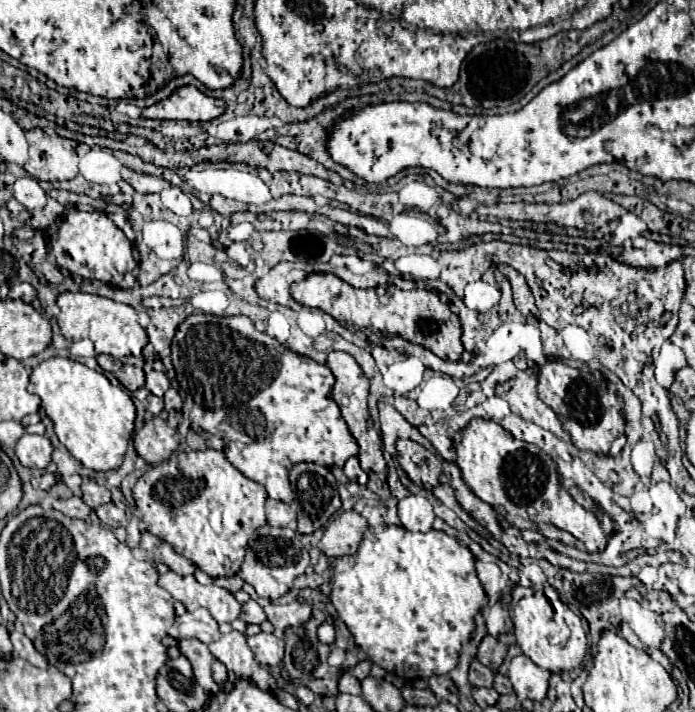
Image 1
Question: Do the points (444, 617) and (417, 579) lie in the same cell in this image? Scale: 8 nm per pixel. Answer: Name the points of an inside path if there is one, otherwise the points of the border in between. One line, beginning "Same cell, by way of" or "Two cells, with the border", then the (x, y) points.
Same cell, by way of (448, 611)

